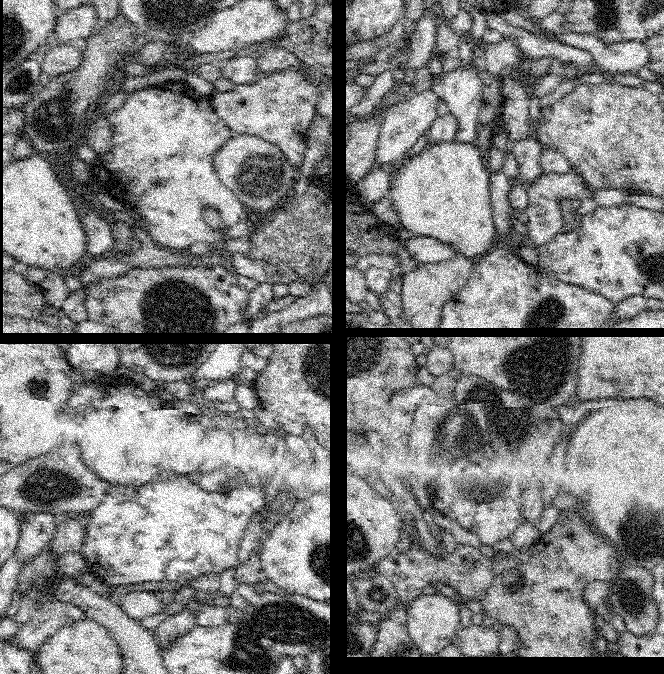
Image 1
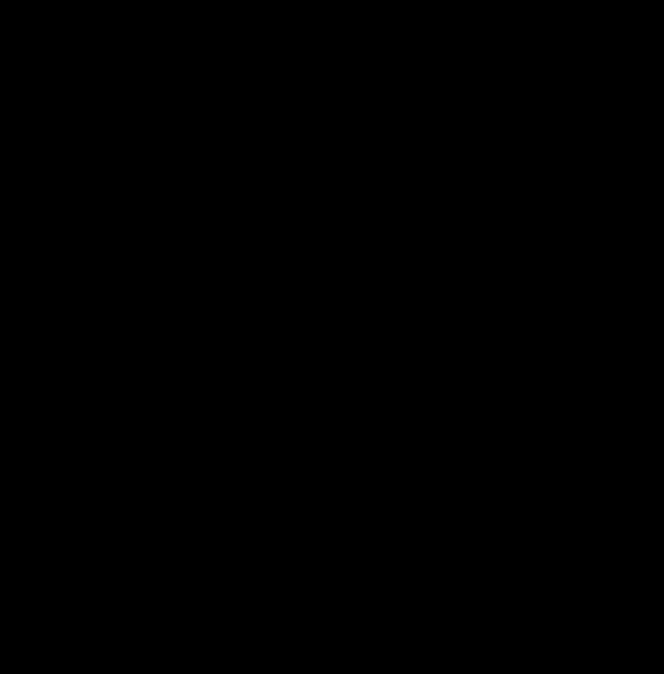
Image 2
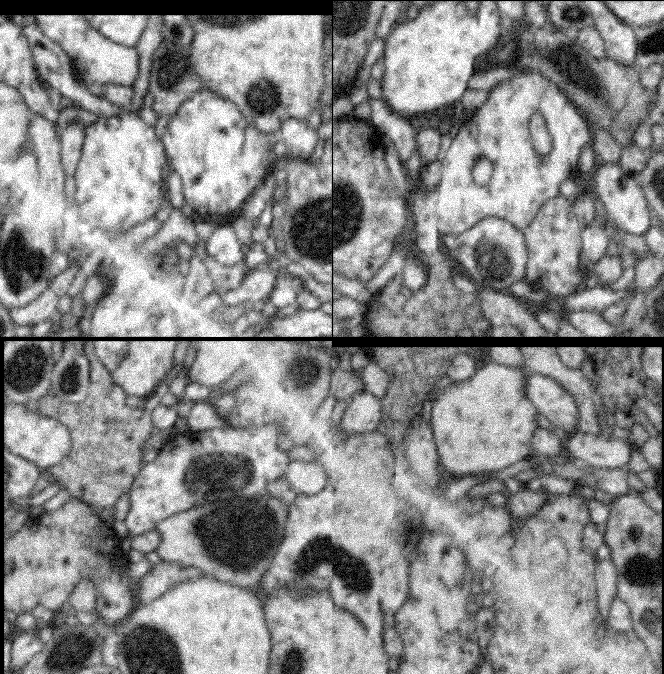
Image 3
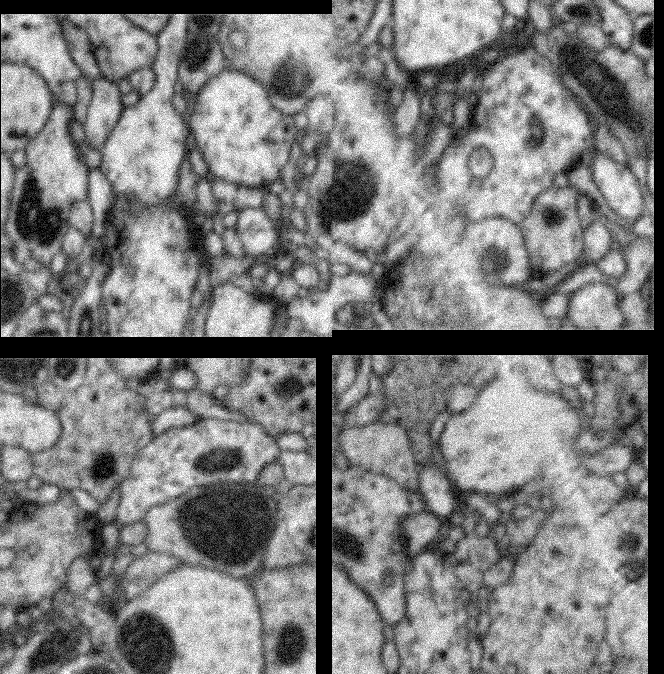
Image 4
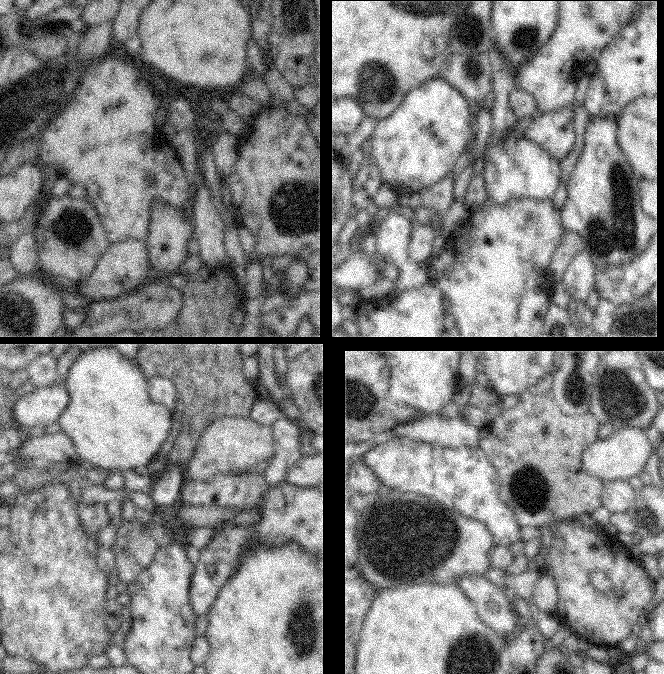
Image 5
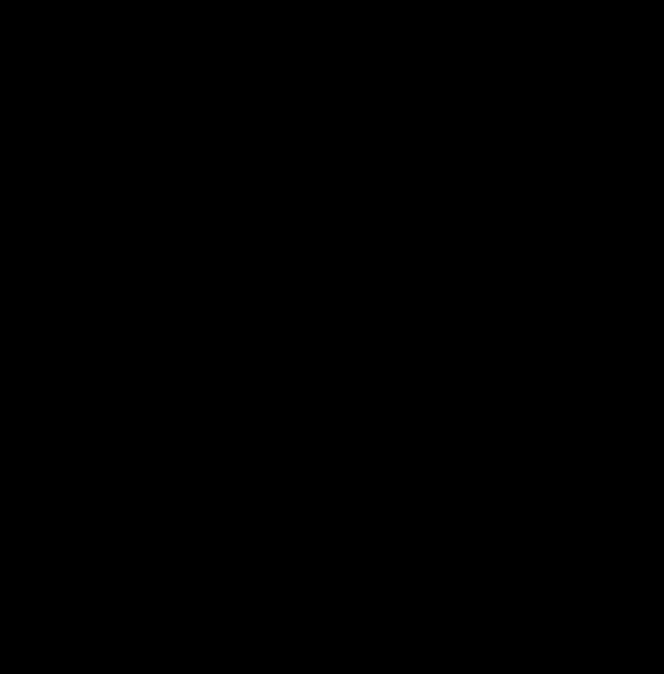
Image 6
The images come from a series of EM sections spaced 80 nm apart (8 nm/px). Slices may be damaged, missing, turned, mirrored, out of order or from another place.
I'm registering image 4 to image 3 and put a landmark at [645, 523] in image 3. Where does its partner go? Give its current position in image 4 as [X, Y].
[639, 532]

